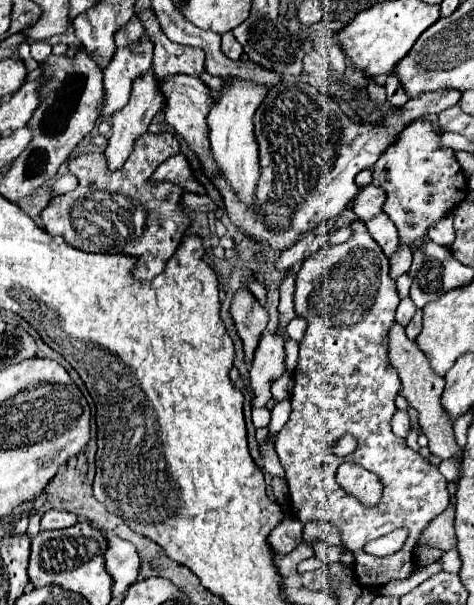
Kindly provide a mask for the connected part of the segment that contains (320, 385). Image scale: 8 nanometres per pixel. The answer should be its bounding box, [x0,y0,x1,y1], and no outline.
[275,220,449,588]

